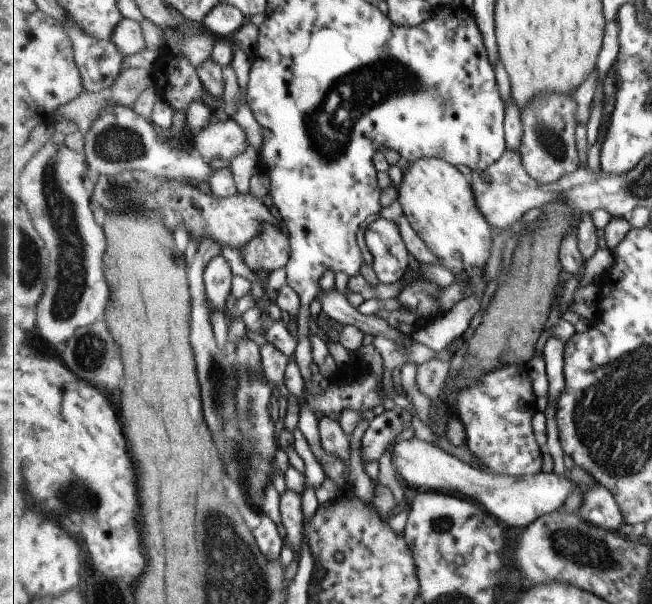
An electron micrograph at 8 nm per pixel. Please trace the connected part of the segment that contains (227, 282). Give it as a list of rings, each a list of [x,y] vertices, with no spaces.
[[[222,254],[211,260],[205,269],[204,281],[208,300],[220,311],[224,310],[227,299],[231,295],[233,276],[231,265]]]

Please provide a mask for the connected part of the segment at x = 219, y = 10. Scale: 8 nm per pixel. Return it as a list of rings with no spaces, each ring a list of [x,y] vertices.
[[[223,3],[214,6],[214,9],[203,19],[203,26],[218,38],[231,38],[246,23],[248,18],[236,6]]]

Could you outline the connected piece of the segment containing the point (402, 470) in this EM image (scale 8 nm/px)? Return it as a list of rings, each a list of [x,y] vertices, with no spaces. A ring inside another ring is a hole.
[[[415,437],[403,441],[398,441],[392,446],[392,459],[398,468],[398,474],[401,475],[404,484],[416,488],[419,491],[441,491],[456,492],[460,495],[469,496],[473,500],[483,504],[485,510],[491,513],[491,516],[502,520],[508,524],[509,528],[526,528],[534,523],[539,517],[559,511],[561,504],[567,500],[571,493],[578,492],[576,485],[571,481],[569,474],[565,477],[554,473],[539,472],[534,475],[506,475],[483,471],[475,468],[472,464],[457,458],[455,455],[444,451],[441,447],[433,446],[429,442],[419,440]]]

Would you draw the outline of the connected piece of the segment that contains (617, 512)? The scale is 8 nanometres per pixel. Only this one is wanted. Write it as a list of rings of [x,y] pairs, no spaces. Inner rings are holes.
[[[595,482],[581,495],[582,505],[577,512],[584,521],[615,532],[625,523],[622,508],[606,486]]]

